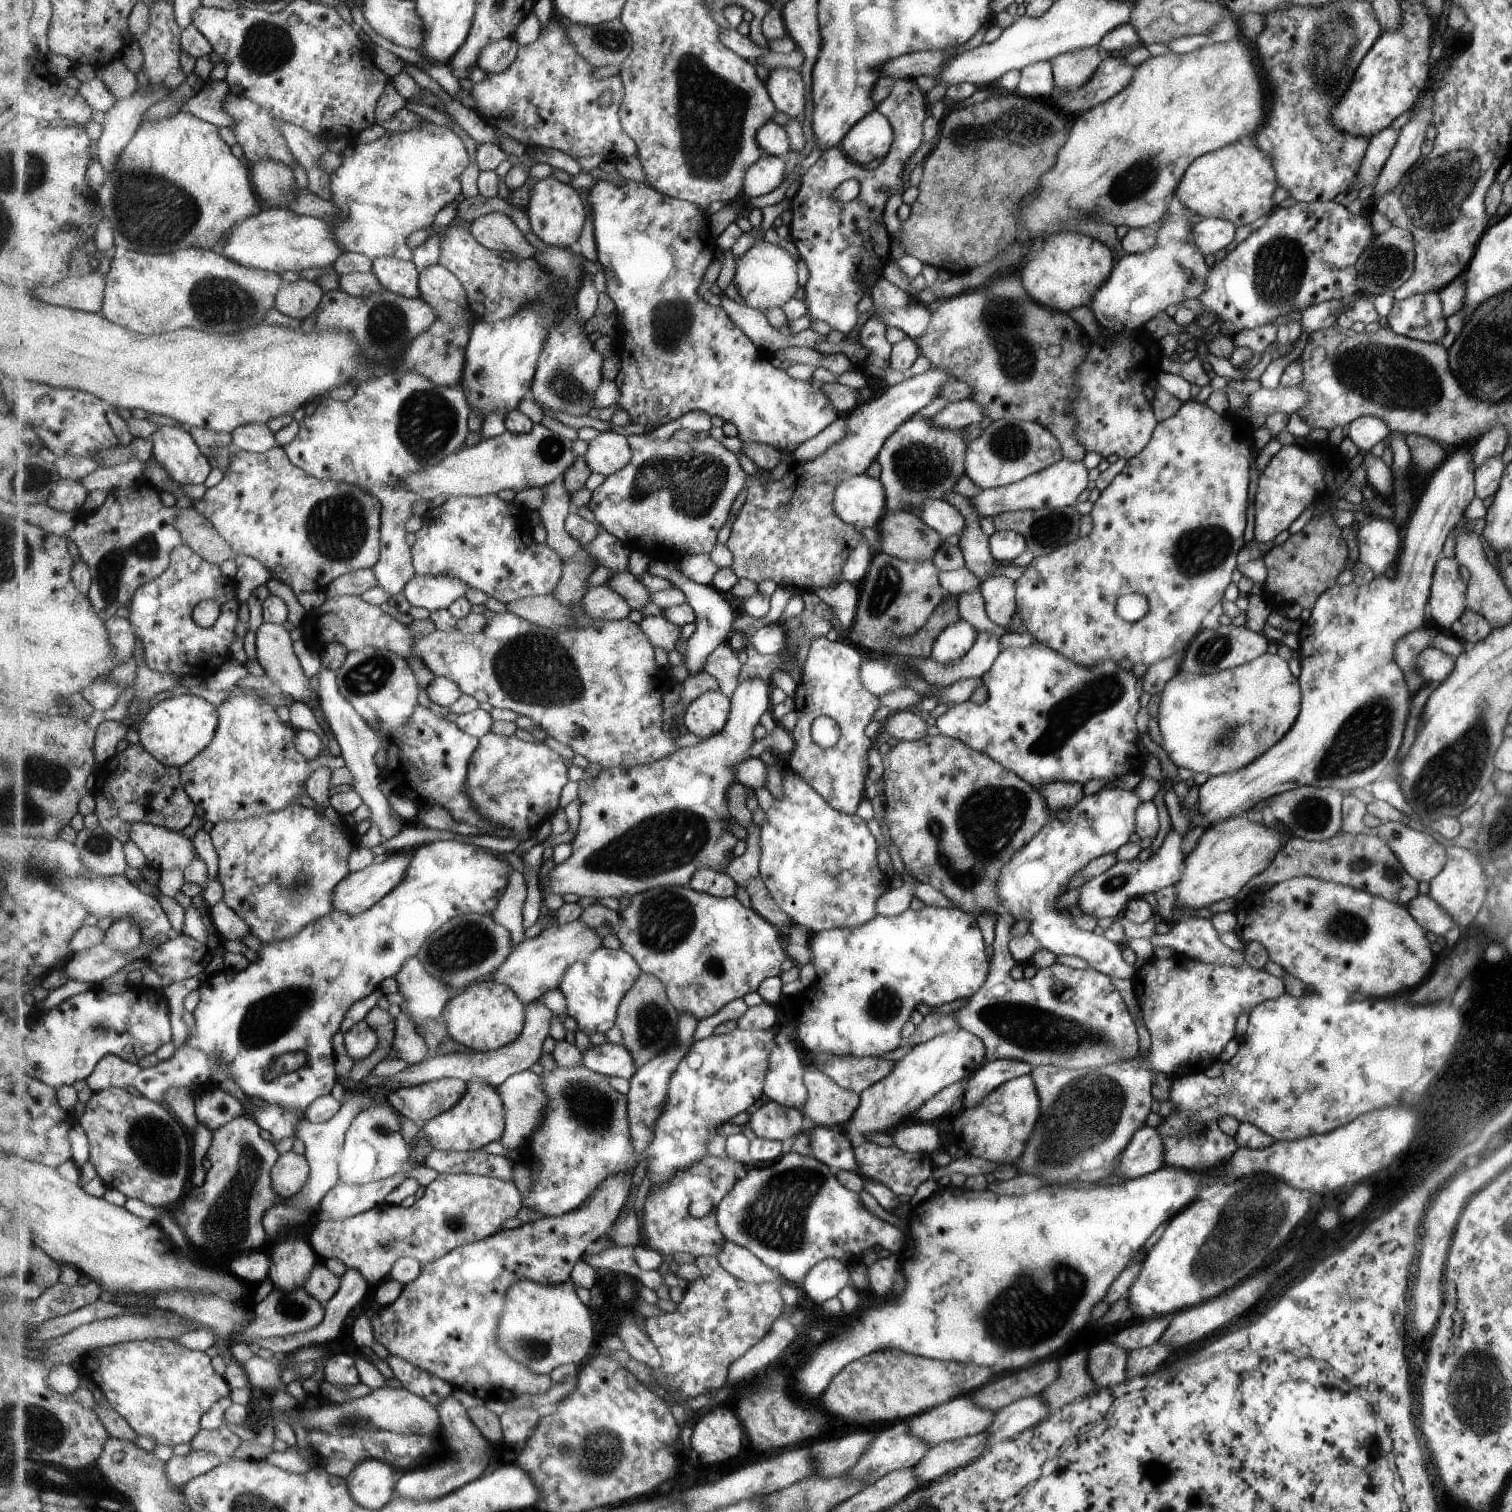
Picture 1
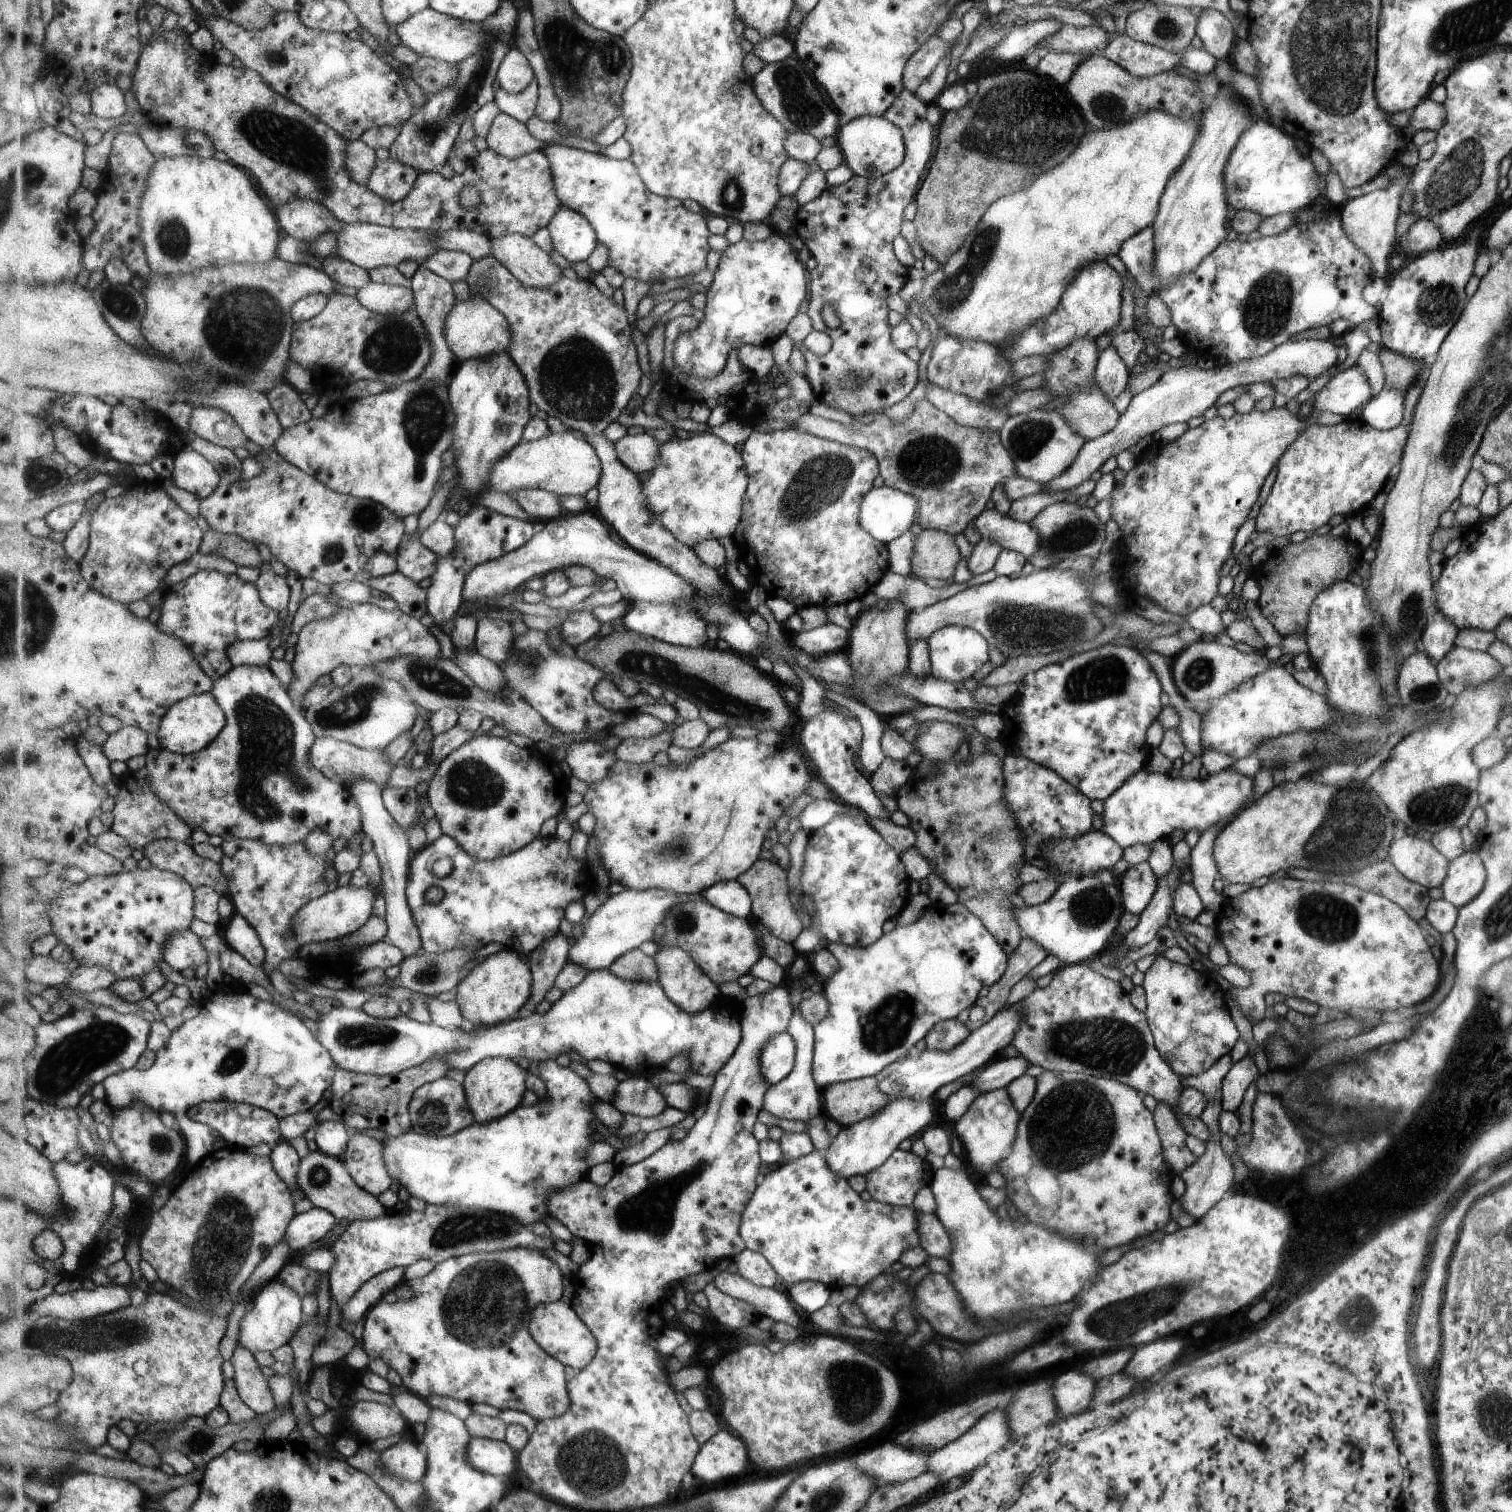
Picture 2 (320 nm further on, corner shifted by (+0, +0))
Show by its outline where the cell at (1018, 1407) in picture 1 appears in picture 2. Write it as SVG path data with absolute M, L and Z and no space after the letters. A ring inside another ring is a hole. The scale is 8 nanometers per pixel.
M1002 1409L989 1410L982 1414L973 1426L964 1432L953 1442L939 1447L932 1453L928 1454L925 1472L936 1475L940 1482L947 1482L951 1478L966 1477L971 1474L977 1467L983 1466L986 1459L998 1451L1007 1441L1011 1440L1010 1428L1006 1421L1006 1414Z

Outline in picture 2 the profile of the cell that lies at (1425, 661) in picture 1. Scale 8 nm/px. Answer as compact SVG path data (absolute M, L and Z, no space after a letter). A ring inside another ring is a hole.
M1453 646L1435 668L1441 686L1449 694L1458 695L1465 687L1494 679L1503 667L1487 651Z

